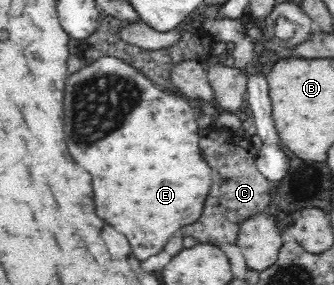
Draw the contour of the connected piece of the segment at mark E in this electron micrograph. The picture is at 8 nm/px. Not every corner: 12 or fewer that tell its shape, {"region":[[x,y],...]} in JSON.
{"region":[[104,56],[68,77],[70,155],[138,259],[200,217],[184,97]]}

